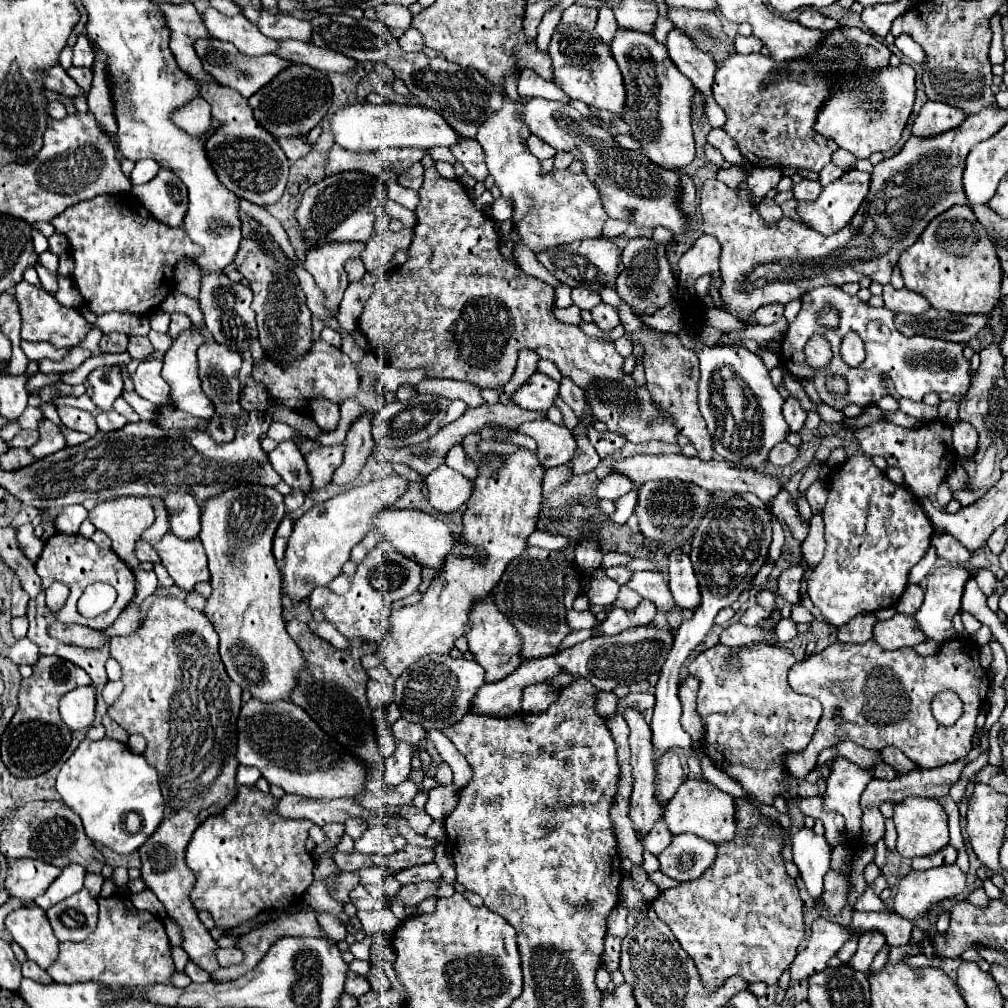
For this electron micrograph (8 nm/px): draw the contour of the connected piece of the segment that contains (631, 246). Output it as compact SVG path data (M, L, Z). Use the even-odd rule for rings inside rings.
M632 238L622 250L624 270L616 278L618 296L642 314L654 314L658 308L668 306L676 294L676 278L666 258L666 246L652 238Z

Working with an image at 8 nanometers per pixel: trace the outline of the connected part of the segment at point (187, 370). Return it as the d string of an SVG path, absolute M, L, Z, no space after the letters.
M190 326L188 330L184 330L178 338L172 340L172 346L168 348L168 352L164 354L164 368L162 368L162 378L170 384L172 388L172 398L176 402L178 410L184 410L192 416L214 416L214 404L210 402L210 398L206 398L206 394L200 388L200 378L198 378L198 364L196 364L196 350L206 342L206 336L200 328Z

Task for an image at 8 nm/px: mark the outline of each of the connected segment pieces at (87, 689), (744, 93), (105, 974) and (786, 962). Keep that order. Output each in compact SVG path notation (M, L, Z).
M82 686L68 692L60 700L60 716L70 726L70 730L90 728L96 710L96 690L94 686Z
M854 26L836 28L834 32L828 32L814 54L806 58L798 58L786 64L774 62L770 56L752 54L752 56L740 56L732 54L716 72L714 76L714 98L724 108L728 122L724 130L738 142L742 156L752 162L752 166L774 166L774 168L806 168L812 172L820 172L828 162L832 152L838 148L838 144L830 138L824 138L814 130L816 116L824 102L832 94L830 76L838 74L862 74L866 70L880 70L890 64L892 52L878 42L870 32L864 32Z
M114 894L110 898L98 898L100 904L100 918L96 930L82 942L62 942L60 944L60 956L58 960L46 970L54 982L60 984L74 984L74 982L88 982L96 980L106 988L118 990L118 988L142 988L142 986L152 986L154 982L166 982L170 984L170 976L174 974L174 962L172 962L172 946L166 936L164 924L160 918L152 916L150 912L134 910L132 912L132 902L124 894Z
M734 798L734 806L736 806L736 814L734 814L734 818L736 818L736 834L734 834L734 838L732 838L730 842L724 842L724 844L718 846L716 860L714 860L714 864L706 870L706 874L702 874L702 876L696 878L696 880L682 882L682 884L678 884L676 888L664 890L664 892L660 892L660 896L658 896L656 900L652 900L652 908L656 910L658 918L668 924L668 928L674 932L676 940L680 942L680 946L682 946L682 948L688 952L688 956L694 960L694 964L696 964L696 968L698 968L698 974L700 974L700 980L702 980L704 988L706 988L710 994L712 994L716 988L720 988L722 982L728 980L730 976L742 976L742 978L748 980L748 982L758 982L758 980L762 980L762 982L766 982L768 986L770 986L770 984L776 984L778 978L782 976L782 972L790 968L794 956L798 954L800 942L806 938L806 932L804 932L804 930L806 930L806 928L804 928L804 914L802 914L802 900L800 900L800 894L798 894L798 886L796 886L796 882L786 874L782 856L780 856L780 852L782 852L782 832L780 832L782 828L780 828L780 824L778 824L774 818L764 816L748 798Z

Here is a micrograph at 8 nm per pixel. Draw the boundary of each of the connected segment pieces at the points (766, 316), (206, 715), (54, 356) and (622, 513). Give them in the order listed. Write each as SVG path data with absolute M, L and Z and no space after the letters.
M764 304L756 310L756 322L764 322L764 324L774 324L778 318L782 318L784 314L784 306L782 304Z
M158 596L140 626L138 632L122 638L110 640L110 654L122 666L122 682L124 692L120 698L108 708L108 716L118 722L128 734L140 734L146 738L144 758L150 766L160 774L160 788L164 796L164 820L154 830L154 834L140 846L142 860L142 880L146 888L150 888L158 900L166 906L170 918L174 918L182 926L184 944L182 948L188 952L190 960L194 960L206 972L216 972L218 960L214 958L214 950L218 948L212 940L210 932L198 920L198 912L190 902L190 890L194 888L194 874L184 862L186 846L194 834L194 830L212 814L224 810L228 802L234 800L236 794L236 720L242 706L242 688L232 682L224 670L224 664L218 654L218 634L212 628L210 620L206 620L204 612L192 610L186 602L176 598Z
M20 342L20 348L24 350L24 354L28 356L28 360L42 360L42 358L50 358L50 360L62 360L68 350L54 350L52 346L48 346L46 342Z
M632 488L626 496L620 496L616 504L616 510L614 514L610 516L610 520L616 524L616 526L624 526L626 520L630 518L630 514L634 512L634 506L636 506L636 494L638 494L638 488Z

